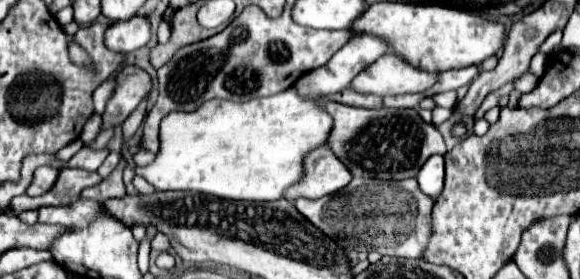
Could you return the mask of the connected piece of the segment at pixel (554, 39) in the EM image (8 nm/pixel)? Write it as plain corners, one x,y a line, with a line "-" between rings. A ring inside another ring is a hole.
554,31
542,45
540,45
540,49
538,49
538,53
544,53
544,55
548,55
556,45
560,45
560,39
562,39
562,31

